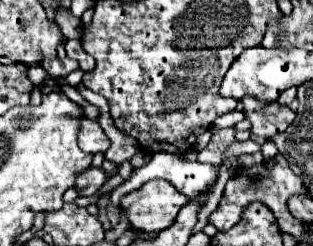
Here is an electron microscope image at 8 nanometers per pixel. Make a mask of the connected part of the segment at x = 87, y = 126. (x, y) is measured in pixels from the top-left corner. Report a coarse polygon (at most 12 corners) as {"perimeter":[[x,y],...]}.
{"perimeter":[[82,119],[78,147],[84,153],[104,153],[110,139],[98,121]]}

